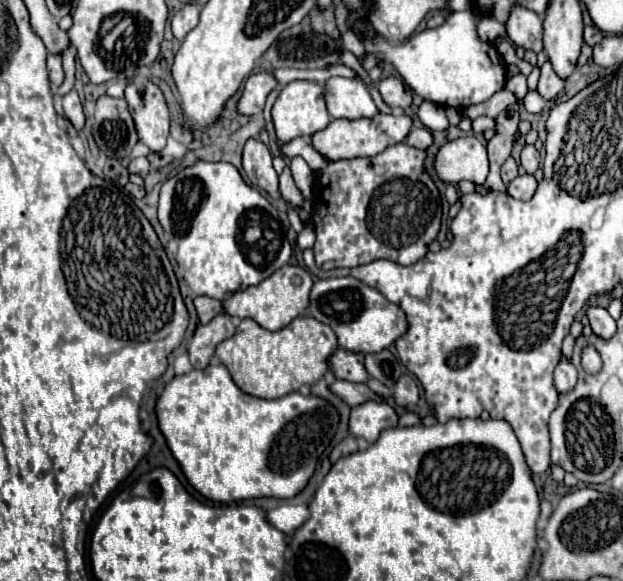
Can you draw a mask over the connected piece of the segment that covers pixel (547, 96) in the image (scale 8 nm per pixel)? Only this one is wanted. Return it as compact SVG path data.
M546 60L540 68L540 80L538 80L538 94L544 98L544 100L552 100L556 98L556 94L564 88L564 80L560 80L560 76L556 76L552 64Z

